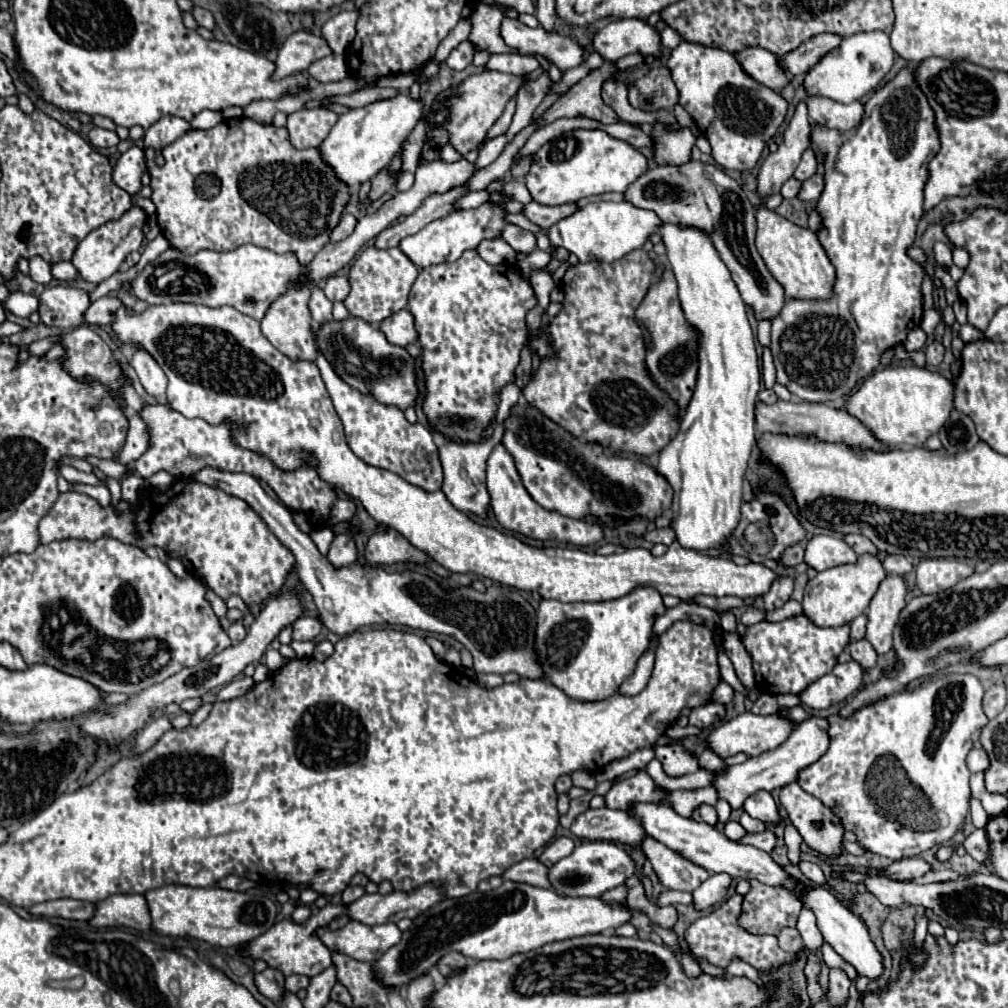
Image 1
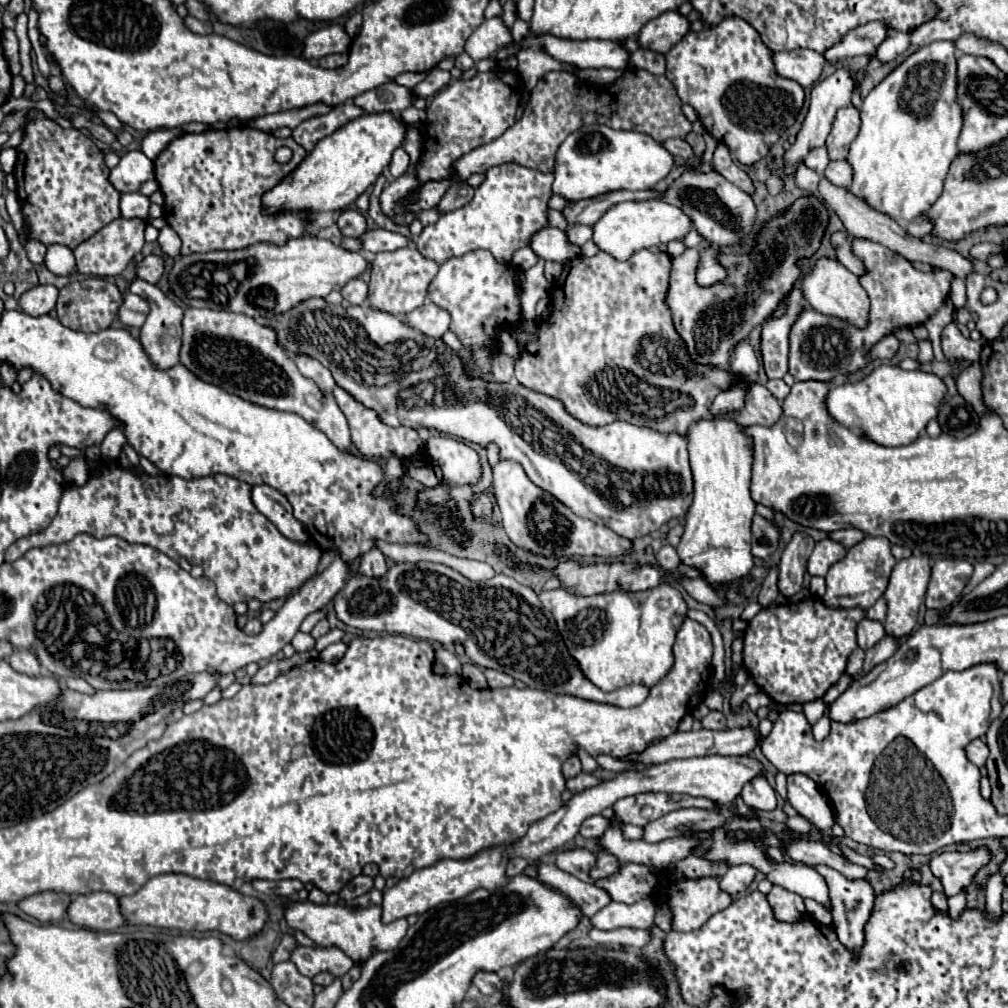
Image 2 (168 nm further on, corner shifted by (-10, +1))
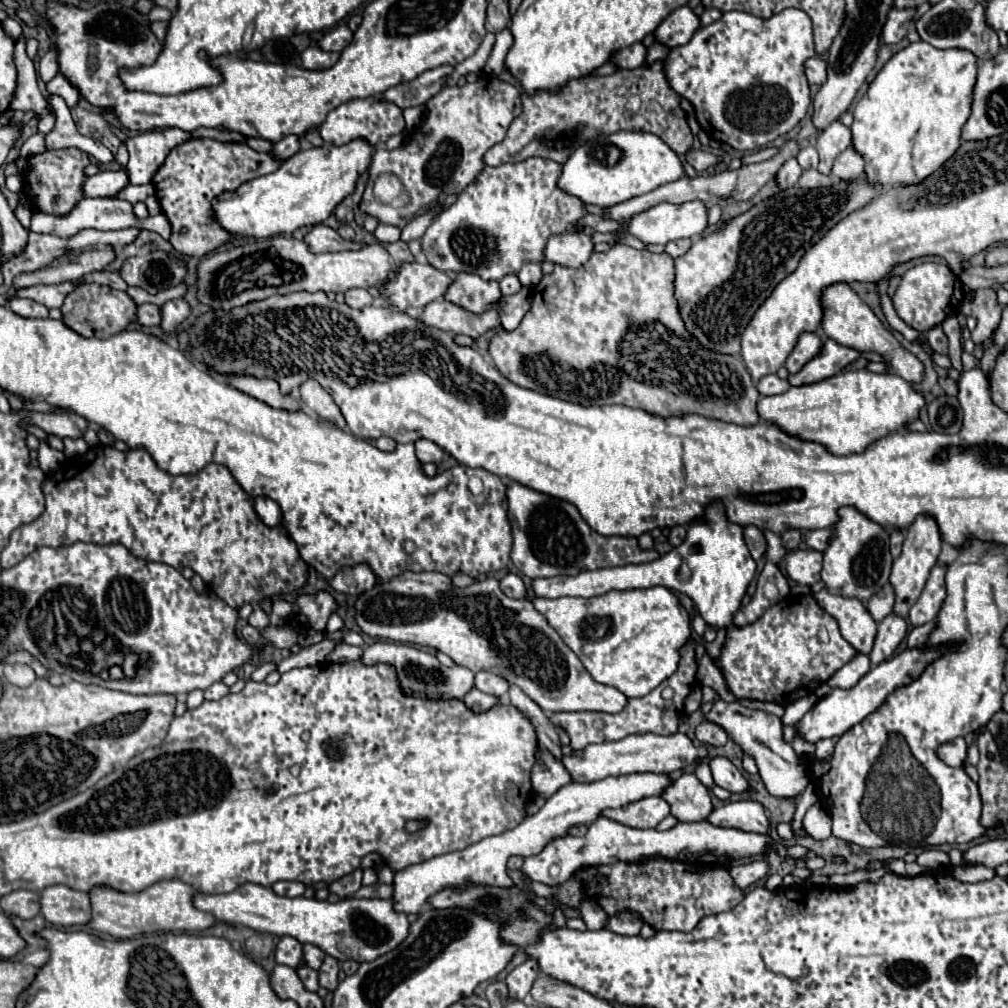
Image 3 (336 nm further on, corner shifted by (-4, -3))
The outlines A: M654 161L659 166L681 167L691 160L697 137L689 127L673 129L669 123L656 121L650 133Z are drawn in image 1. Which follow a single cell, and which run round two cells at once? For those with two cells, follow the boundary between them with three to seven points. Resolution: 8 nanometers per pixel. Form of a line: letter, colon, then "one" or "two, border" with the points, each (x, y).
A: one

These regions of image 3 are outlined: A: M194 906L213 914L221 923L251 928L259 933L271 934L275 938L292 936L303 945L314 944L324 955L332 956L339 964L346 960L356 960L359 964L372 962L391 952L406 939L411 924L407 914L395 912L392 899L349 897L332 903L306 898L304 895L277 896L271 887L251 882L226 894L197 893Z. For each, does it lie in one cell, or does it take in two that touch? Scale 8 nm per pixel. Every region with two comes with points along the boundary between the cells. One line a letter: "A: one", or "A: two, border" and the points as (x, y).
A: one

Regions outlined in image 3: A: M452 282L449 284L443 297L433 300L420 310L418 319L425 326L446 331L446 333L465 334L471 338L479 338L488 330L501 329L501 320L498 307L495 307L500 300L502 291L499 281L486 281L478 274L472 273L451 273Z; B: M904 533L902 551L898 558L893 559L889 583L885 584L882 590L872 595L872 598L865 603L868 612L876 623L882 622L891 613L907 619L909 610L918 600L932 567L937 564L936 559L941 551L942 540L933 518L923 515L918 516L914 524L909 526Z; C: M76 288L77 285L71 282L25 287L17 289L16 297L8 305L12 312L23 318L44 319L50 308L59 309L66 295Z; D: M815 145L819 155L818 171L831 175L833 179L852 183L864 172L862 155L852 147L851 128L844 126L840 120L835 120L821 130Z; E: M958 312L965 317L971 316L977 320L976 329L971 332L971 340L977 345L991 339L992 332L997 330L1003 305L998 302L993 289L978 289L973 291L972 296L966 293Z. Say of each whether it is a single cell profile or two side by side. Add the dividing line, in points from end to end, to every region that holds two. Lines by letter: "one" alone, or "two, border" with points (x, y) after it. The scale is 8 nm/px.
A: two, border (442, 299), (460, 305), (473, 313), (481, 313), (494, 307)
B: two, border (888, 583), (891, 585), (894, 594), (893, 612)
C: two, border (16, 296), (30, 297), (42, 303), (48, 309)
D: two, border (850, 145), (832, 162), (830, 174)
E: one

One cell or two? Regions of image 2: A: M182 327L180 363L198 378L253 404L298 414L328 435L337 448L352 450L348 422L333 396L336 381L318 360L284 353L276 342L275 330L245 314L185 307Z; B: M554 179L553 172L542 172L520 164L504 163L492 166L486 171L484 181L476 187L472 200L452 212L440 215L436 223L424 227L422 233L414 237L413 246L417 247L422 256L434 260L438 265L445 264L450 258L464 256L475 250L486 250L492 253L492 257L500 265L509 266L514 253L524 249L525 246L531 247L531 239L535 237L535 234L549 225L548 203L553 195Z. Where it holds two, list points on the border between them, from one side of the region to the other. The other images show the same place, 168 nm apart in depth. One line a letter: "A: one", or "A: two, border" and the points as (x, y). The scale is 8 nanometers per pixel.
A: two, border (293, 357), (292, 359), (297, 369), (305, 377), (313, 381), (322, 392), (332, 393)
B: one

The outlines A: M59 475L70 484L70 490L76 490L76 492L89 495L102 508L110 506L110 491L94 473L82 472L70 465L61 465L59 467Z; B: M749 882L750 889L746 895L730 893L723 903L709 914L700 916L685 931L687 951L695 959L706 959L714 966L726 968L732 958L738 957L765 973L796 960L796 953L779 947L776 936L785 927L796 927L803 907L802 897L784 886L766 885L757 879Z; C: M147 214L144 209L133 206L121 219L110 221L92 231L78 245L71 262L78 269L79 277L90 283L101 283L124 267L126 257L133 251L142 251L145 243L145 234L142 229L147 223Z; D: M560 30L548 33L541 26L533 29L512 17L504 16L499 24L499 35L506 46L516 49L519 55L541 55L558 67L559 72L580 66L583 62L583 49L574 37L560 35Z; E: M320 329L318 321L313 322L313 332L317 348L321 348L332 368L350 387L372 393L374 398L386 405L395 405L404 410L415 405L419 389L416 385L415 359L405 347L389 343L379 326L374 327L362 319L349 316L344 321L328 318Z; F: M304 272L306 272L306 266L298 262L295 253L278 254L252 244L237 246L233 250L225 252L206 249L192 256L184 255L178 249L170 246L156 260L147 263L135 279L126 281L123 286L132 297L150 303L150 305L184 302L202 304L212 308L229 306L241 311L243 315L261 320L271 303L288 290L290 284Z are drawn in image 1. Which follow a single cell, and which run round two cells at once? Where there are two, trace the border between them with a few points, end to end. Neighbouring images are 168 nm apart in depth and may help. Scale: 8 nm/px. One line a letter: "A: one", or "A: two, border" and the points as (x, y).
A: two, border (102, 484), (96, 486), (80, 483), (70, 485)
B: two, border (743, 895), (737, 922), (752, 934), (766, 933), (775, 936)
C: one
D: one
E: one
F: one

